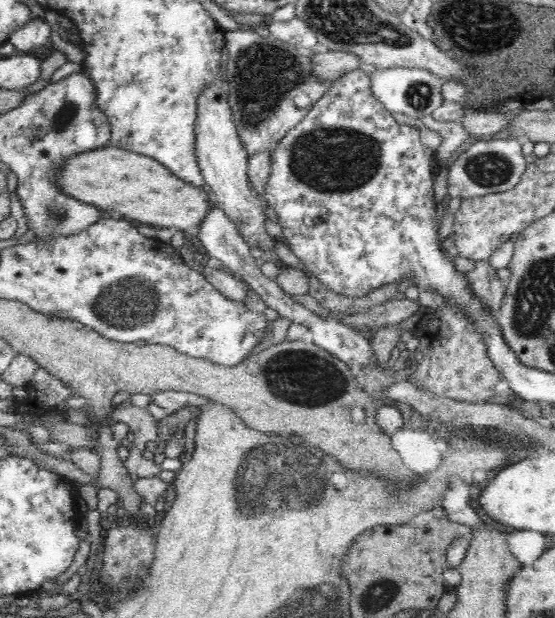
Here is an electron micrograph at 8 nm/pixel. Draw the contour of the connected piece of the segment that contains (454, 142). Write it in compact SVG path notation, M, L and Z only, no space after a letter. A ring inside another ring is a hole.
M432 115L423 116L420 119L423 126L429 130L437 132L443 140L443 145L436 151L437 161L442 165L445 160L449 160L449 156L465 144L467 140L467 132L460 121L443 122L436 120Z

